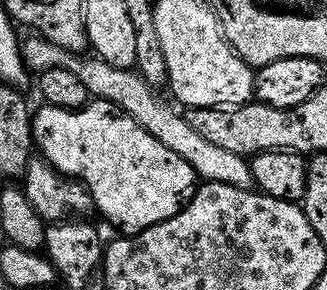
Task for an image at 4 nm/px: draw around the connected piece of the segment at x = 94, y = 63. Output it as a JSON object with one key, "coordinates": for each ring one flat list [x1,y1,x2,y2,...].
{"coordinates":[[35,35,23,38,22,52,24,63,29,70,39,71,50,67,66,67,66,71,74,71,74,75,78,75,78,80,82,82,82,87,86,87,88,94,93,98,109,101,119,112,127,113,143,129,150,131,150,135,154,135,154,139,158,139,158,143,162,143,162,147,170,147,170,151,174,151,174,155,182,155,182,159,186,159,186,163,190,163,190,167,196,172,196,176,201,182,230,183,234,187,243,189,252,185,252,167,249,158,243,153,226,151,223,147,214,147,214,143,210,143,204,136,198,135,198,131,194,131,194,127,190,127,187,116,175,104,167,105,162,98,152,94,155,93,153,86,148,85,146,79,141,77,135,68,110,67,110,63,106,63,98,56,71,53,50,43,44,37]]}

